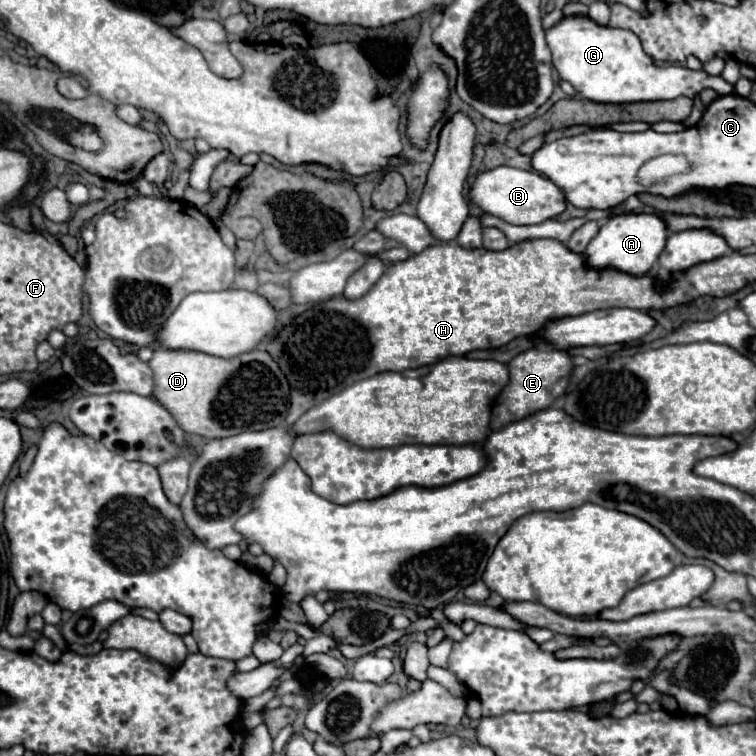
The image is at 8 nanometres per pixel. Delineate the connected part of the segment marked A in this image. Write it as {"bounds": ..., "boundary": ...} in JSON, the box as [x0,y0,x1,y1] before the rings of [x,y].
{"bounds":[584,214,668,276],"boundary":[[[618,214],[612,216],[598,232],[598,236],[588,244],[584,256],[586,262],[594,268],[612,266],[622,272],[642,276],[648,274],[648,270],[654,266],[654,262],[660,256],[660,250],[664,250],[664,242],[668,238],[668,224],[658,214]]]}

